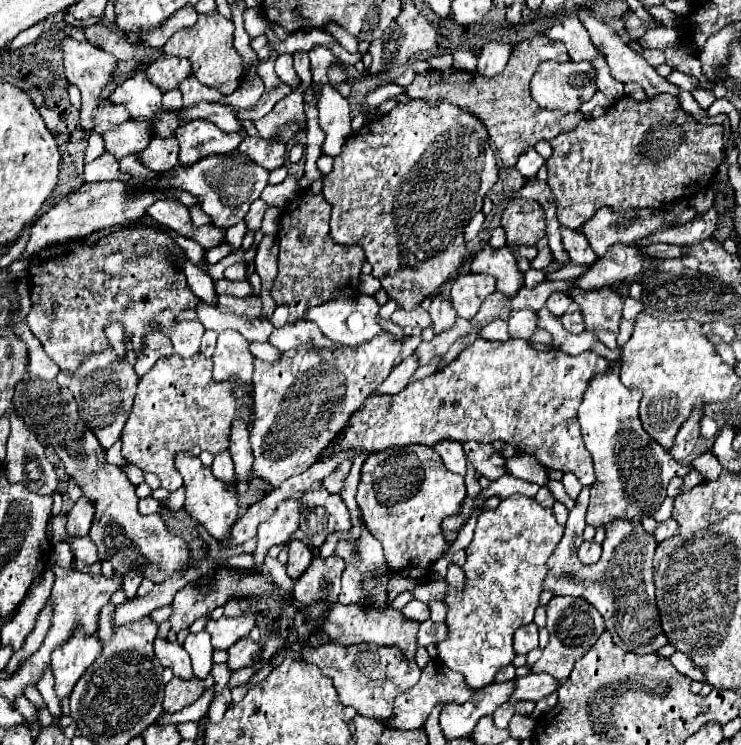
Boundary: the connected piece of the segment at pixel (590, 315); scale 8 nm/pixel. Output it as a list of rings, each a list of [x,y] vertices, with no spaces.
[[[603,287],[599,291],[575,291],[569,295],[581,307],[585,327],[589,331],[605,329],[611,333],[619,333],[623,301],[611,287]]]

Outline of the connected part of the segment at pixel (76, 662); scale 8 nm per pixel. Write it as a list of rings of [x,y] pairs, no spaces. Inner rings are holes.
[[[75,635],[67,647],[59,647],[51,655],[51,669],[55,677],[55,693],[59,701],[71,695],[75,683],[91,667],[91,663],[101,655],[101,641],[97,635]]]

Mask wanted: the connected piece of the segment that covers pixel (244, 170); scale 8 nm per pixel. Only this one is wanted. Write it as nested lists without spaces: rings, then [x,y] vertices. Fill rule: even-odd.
[[[231,151],[231,155],[209,155],[207,159],[199,159],[195,167],[187,167],[187,171],[171,171],[171,175],[165,175],[161,179],[129,179],[131,187],[179,187],[191,195],[195,195],[201,201],[201,209],[211,217],[211,221],[227,231],[231,225],[237,225],[243,221],[243,215],[249,211],[249,205],[259,199],[263,187],[267,185],[269,171],[263,171],[263,167],[255,167],[245,155],[239,155],[239,151]]]

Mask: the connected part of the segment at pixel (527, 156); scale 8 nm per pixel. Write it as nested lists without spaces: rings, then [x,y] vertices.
[[[529,147],[527,151],[523,151],[523,155],[519,155],[517,171],[519,171],[523,177],[533,179],[543,165],[545,165],[545,159],[543,159],[533,147]]]

